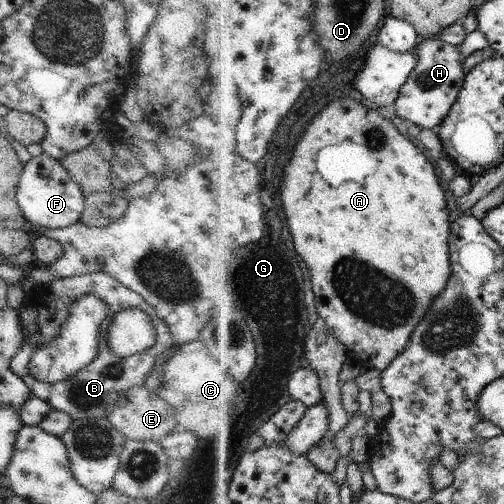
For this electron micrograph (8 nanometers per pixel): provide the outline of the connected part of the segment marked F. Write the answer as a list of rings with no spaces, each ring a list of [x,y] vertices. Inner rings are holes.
[[[42,153],[24,164],[18,183],[16,200],[24,218],[39,228],[67,228],[81,220],[85,196],[79,184],[68,174],[59,160]]]

